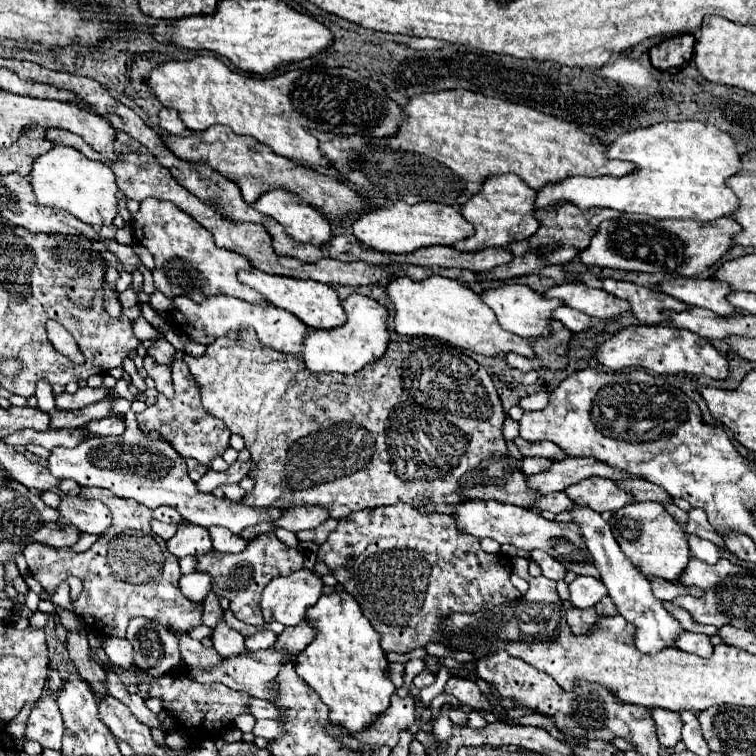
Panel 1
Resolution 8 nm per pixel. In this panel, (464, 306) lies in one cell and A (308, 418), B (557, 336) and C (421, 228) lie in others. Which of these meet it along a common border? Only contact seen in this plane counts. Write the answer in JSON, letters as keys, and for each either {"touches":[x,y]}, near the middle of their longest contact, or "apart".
{"A":{"touches":[437,339]},"B":{"touches":[522,355]},"C":"apart"}

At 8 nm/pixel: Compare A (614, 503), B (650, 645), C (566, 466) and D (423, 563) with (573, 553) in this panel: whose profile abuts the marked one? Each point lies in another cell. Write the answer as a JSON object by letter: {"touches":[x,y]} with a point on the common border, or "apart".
{"A":"apart","B":{"touches":[586,548]},"C":"apart","D":{"touches":[463,530]}}

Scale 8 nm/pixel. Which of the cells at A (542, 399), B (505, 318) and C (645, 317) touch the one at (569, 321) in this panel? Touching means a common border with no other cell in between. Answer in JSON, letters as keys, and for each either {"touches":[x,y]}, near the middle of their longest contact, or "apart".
{"A":"apart","B":{"touches":[553,310]},"C":"apart"}

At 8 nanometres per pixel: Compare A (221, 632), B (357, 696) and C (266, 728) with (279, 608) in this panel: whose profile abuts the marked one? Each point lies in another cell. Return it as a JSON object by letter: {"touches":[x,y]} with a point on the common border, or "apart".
{"A":"apart","B":{"touches":[312,605]},"C":"apart"}

